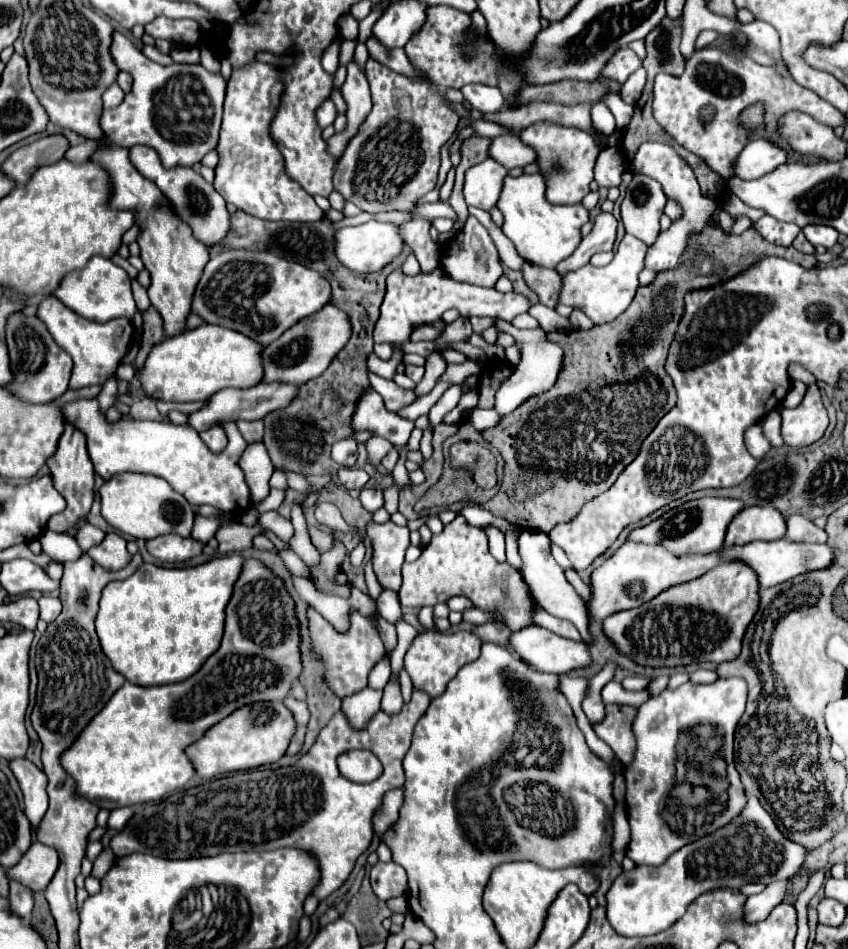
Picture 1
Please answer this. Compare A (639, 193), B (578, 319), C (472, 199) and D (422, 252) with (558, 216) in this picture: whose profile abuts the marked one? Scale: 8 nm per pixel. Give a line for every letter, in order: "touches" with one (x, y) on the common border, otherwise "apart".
A: apart
B: apart
C: touches (500, 190)
D: apart

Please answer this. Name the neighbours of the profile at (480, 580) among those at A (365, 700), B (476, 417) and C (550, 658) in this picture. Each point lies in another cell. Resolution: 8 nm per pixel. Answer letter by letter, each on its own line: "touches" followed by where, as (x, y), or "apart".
A: apart
B: apart
C: touches (522, 628)

